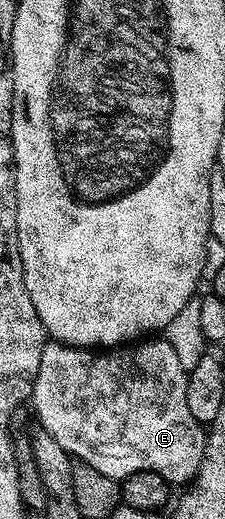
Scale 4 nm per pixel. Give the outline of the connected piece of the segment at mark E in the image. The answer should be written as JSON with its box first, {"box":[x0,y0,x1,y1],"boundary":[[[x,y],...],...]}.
{"box":[32,336,207,487],"boundary":[[[150,336],[145,340],[139,340],[117,348],[66,346],[62,342],[47,341],[46,347],[40,352],[40,372],[36,372],[34,393],[32,395],[34,414],[38,417],[37,425],[46,430],[48,436],[52,436],[52,440],[56,440],[56,444],[60,444],[60,448],[64,448],[64,452],[69,454],[71,459],[88,463],[92,468],[96,468],[96,472],[100,472],[104,476],[112,476],[121,480],[132,476],[136,472],[147,470],[164,476],[164,480],[175,487],[185,487],[193,482],[194,477],[198,475],[198,469],[206,455],[207,436],[203,423],[198,422],[196,416],[192,416],[192,412],[188,409],[187,373],[184,364],[180,364],[180,359],[177,358],[176,352],[172,349],[172,344],[168,344],[165,337],[162,336]]]}

